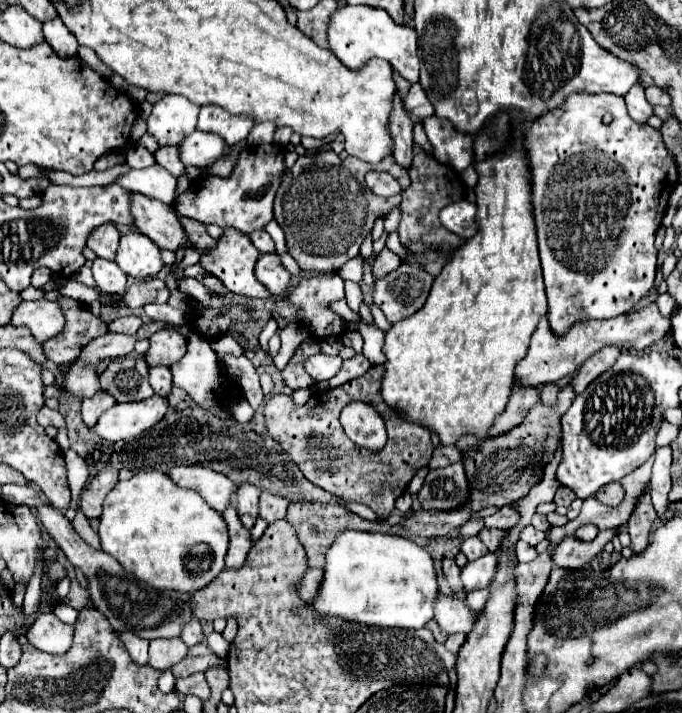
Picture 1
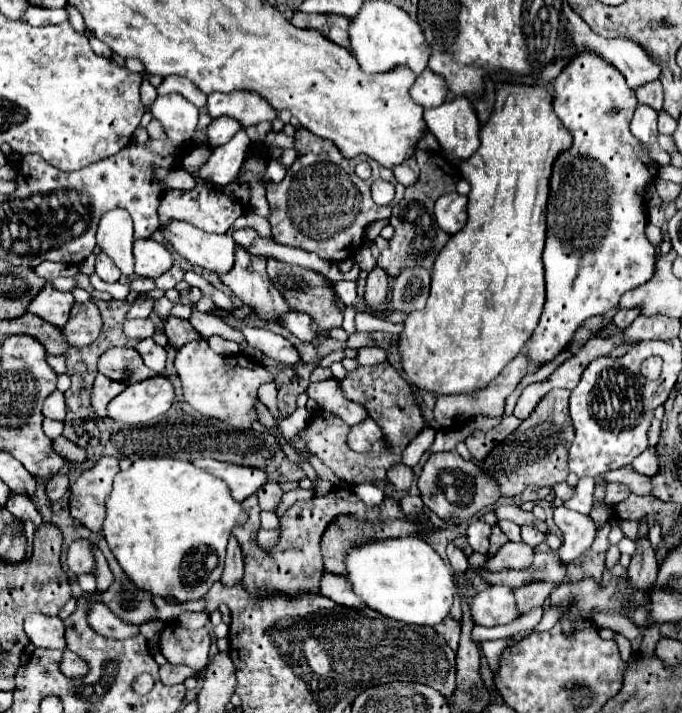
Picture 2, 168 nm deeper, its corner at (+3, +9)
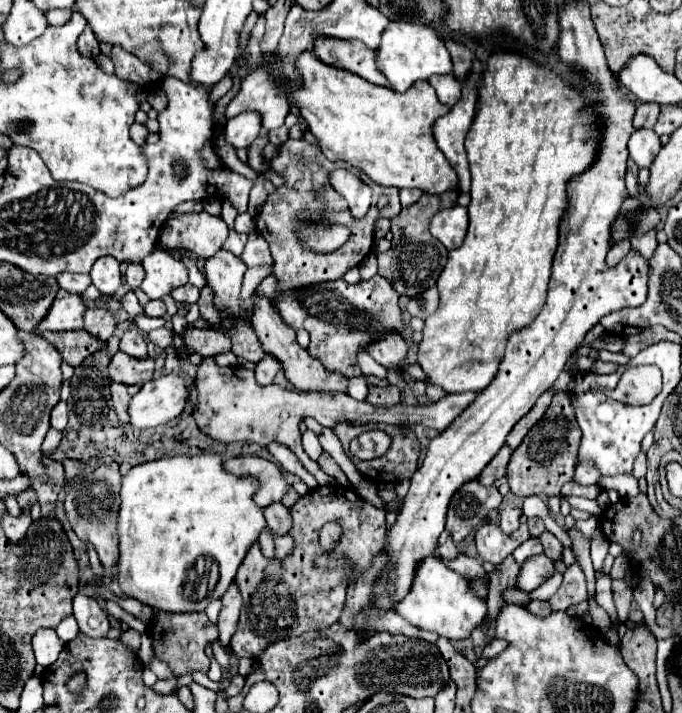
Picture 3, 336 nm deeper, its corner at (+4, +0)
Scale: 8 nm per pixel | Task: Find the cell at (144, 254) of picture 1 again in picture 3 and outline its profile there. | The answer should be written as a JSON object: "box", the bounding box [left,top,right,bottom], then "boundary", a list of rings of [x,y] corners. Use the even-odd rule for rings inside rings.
{"box":[141,249,187,299],"boundary":[[[155,249],[153,253],[149,253],[149,257],[141,261],[141,265],[145,269],[141,291],[145,291],[151,299],[169,295],[171,289],[187,283],[185,265],[163,249]]]}

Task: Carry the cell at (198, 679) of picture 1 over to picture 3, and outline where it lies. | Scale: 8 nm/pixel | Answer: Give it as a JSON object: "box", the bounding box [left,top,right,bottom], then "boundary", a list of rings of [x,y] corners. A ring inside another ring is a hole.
{"box":[153,677,177,693],"boundary":[[[175,677],[159,679],[159,681],[153,685],[153,689],[155,689],[157,693],[173,693],[173,691],[177,689],[177,679],[175,679]]]}

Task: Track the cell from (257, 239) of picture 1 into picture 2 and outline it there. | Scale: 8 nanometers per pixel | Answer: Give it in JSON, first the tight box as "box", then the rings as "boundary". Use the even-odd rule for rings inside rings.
{"box":[232,228,258,248],"boundary":[[[242,228],[242,230],[232,232],[232,238],[234,238],[234,240],[236,240],[236,244],[240,244],[242,248],[250,246],[250,244],[256,240],[256,236],[258,236],[258,232],[256,232],[256,230],[252,230],[252,228]]]}

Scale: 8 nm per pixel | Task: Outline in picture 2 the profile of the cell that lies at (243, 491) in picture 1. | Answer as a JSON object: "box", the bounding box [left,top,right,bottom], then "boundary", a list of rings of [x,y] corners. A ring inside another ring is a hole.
{"box":[234,488,380,596],"boundary":[[[336,488],[322,498],[310,498],[306,502],[296,502],[286,510],[286,516],[280,520],[280,542],[272,550],[262,550],[256,544],[256,534],[260,530],[260,506],[258,498],[250,496],[244,502],[246,512],[250,512],[250,520],[234,530],[234,538],[240,542],[244,552],[244,578],[246,592],[250,596],[302,596],[302,594],[320,594],[320,578],[324,574],[322,556],[320,556],[320,538],[324,530],[334,522],[338,516],[356,516],[360,520],[378,522],[380,520],[380,506],[364,504],[350,488]]]}

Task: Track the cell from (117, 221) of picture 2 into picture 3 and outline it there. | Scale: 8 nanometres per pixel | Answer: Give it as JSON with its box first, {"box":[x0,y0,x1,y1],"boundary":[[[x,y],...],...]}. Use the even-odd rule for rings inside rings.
{"box":[125,265,145,289],"boundary":[[[129,265],[129,267],[127,267],[125,281],[127,281],[127,285],[129,285],[131,289],[137,289],[137,287],[141,285],[143,277],[145,277],[145,271],[143,271],[141,265]]]}

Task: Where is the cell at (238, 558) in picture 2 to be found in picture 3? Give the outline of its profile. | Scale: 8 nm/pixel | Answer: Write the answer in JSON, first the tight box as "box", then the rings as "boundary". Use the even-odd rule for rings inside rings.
{"box":[219,581,241,645],"boundary":[[[233,581],[233,585],[229,585],[229,589],[225,591],[225,595],[221,597],[221,613],[219,613],[219,641],[223,645],[229,645],[231,635],[235,633],[235,625],[239,619],[239,609],[241,609],[241,591],[237,589],[237,583]]]}

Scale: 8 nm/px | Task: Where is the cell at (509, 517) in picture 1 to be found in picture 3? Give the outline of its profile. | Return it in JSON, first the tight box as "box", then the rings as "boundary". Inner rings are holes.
{"box":[539,531,563,559],"boundary":[[[543,531],[543,533],[539,535],[539,541],[541,541],[541,545],[543,545],[543,549],[545,549],[545,555],[547,555],[549,559],[559,559],[559,557],[561,557],[563,545],[561,545],[561,541],[559,541],[551,531]]]}

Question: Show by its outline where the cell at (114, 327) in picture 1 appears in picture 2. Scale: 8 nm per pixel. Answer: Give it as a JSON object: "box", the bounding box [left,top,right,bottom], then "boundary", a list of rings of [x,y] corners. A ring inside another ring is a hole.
{"box":[130,298,152,318],"boundary":[[[142,298],[142,300],[138,300],[138,302],[132,306],[132,310],[130,310],[130,318],[148,316],[150,312],[152,312],[152,300],[148,300],[148,298]]]}

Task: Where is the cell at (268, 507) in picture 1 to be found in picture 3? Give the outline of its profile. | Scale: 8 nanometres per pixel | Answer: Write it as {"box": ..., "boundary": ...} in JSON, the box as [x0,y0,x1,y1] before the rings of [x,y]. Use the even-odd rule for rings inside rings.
{"box":[263,501,291,535],"boundary":[[[275,501],[275,505],[267,505],[263,509],[263,513],[265,513],[267,525],[269,525],[269,529],[273,533],[277,533],[277,535],[287,535],[289,533],[289,529],[291,529],[291,513],[283,503]]]}

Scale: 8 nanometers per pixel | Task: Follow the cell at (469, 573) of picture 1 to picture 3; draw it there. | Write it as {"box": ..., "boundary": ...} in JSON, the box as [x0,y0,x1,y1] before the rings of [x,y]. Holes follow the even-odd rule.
{"box":[517,553,555,591],"boundary":[[[541,553],[537,557],[529,557],[529,561],[525,561],[525,565],[521,565],[521,569],[519,569],[517,589],[521,589],[521,591],[533,591],[547,577],[551,577],[553,573],[555,573],[553,561],[547,555]]]}

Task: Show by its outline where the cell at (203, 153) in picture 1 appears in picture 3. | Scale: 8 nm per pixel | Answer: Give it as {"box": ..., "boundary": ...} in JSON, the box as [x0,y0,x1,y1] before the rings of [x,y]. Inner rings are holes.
{"box":[223,111,261,149],"boundary":[[[249,111],[249,113],[241,113],[233,119],[229,119],[225,123],[223,135],[225,135],[225,141],[233,149],[243,149],[243,147],[249,147],[253,143],[253,139],[259,135],[259,129],[261,129],[259,115]]]}

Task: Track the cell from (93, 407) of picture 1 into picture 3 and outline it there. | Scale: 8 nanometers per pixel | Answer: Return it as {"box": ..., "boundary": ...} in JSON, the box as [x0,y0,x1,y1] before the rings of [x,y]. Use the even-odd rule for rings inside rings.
{"box":[111,383,139,423],"boundary":[[[111,383],[111,401],[113,401],[113,409],[119,417],[121,423],[127,423],[129,421],[129,415],[127,415],[127,405],[129,405],[129,399],[139,391],[137,385],[119,385],[119,383]]]}

